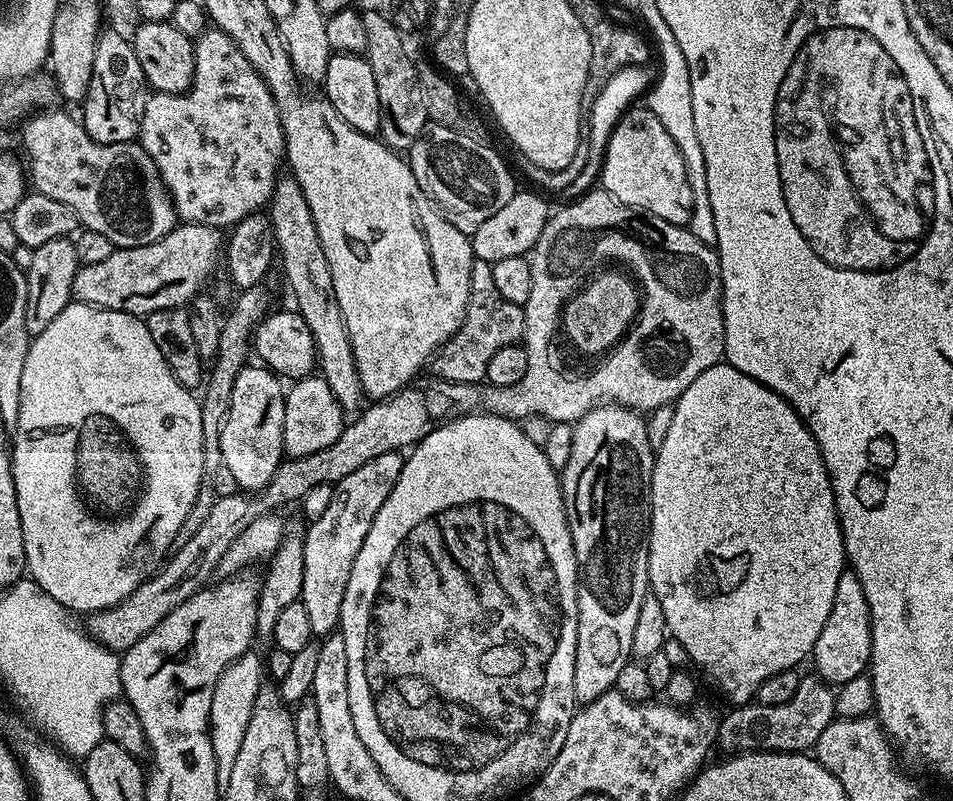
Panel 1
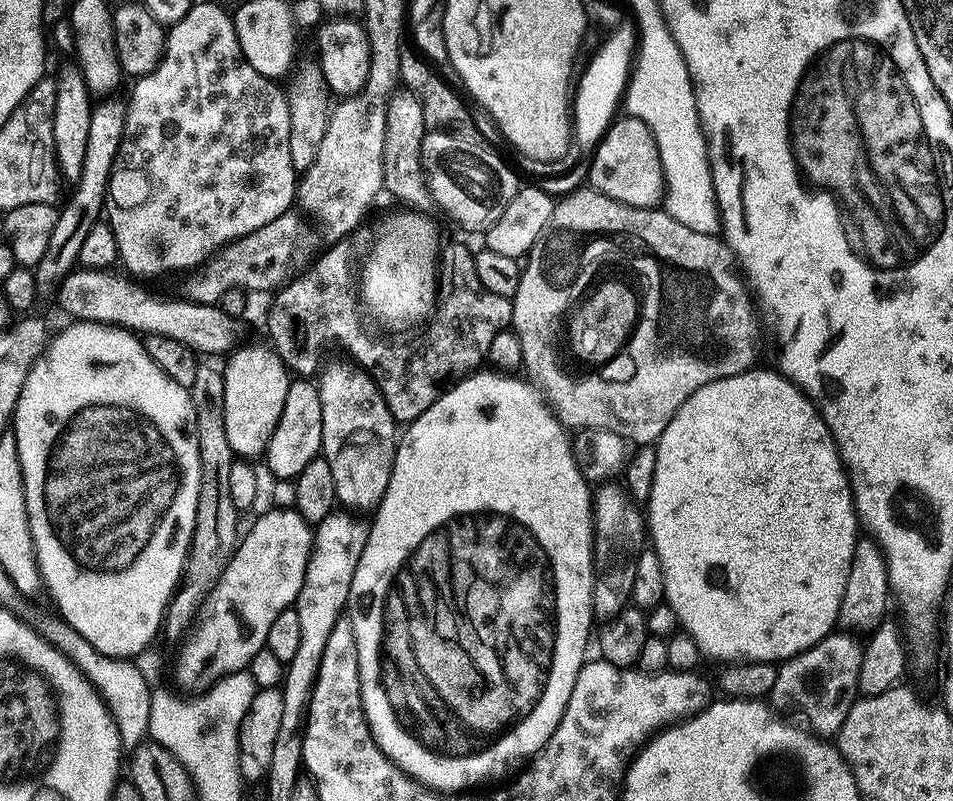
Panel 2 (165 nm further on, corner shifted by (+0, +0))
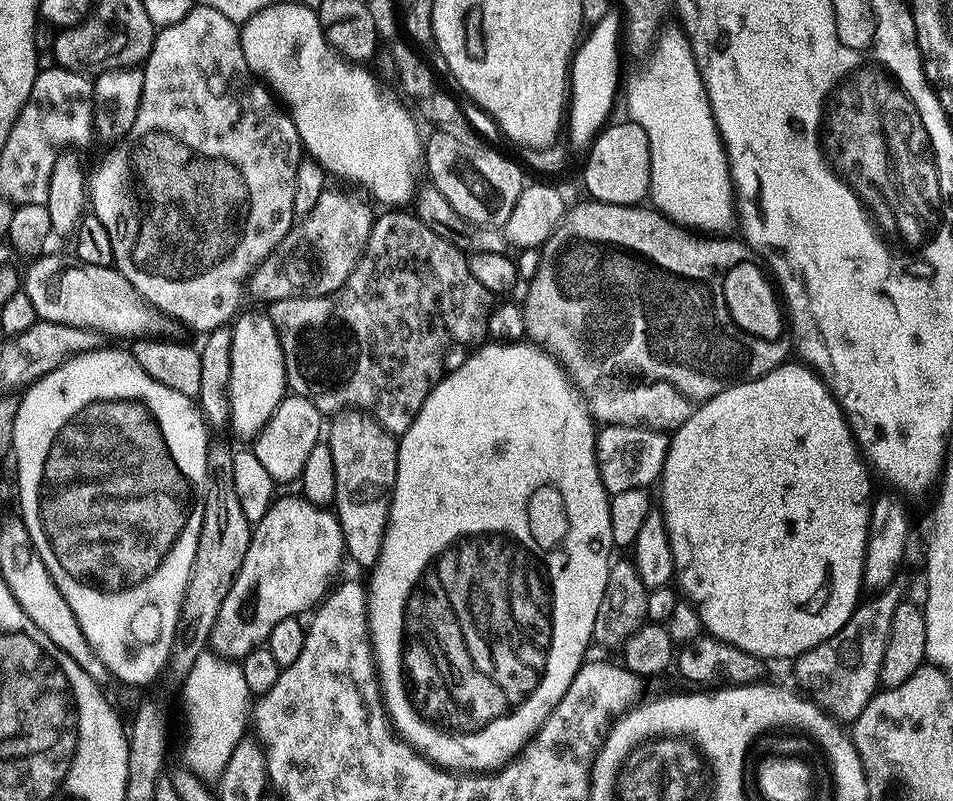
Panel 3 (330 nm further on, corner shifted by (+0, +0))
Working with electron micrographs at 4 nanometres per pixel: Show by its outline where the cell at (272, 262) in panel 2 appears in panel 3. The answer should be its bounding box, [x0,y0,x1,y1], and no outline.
[246,190,373,302]

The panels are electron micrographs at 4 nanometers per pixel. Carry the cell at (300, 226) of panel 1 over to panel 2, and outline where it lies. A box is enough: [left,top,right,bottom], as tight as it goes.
[318,359,398,510]

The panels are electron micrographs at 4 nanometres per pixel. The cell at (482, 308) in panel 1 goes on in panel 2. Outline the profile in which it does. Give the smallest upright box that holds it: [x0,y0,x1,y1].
[268,242,512,422]

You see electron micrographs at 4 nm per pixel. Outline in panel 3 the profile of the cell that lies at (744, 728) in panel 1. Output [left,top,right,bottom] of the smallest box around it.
[795,578,905,722]

